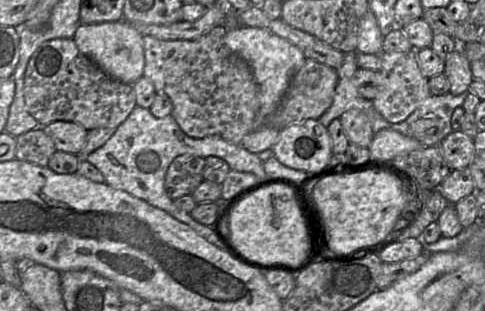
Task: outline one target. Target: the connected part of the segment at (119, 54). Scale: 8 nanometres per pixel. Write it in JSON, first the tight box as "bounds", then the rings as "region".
{"bounds":[73,20,145,85],"region":[[[122,20],[99,24],[80,24],[73,41],[81,53],[89,57],[113,79],[133,85],[143,76],[145,66],[143,35],[131,23]]]}

